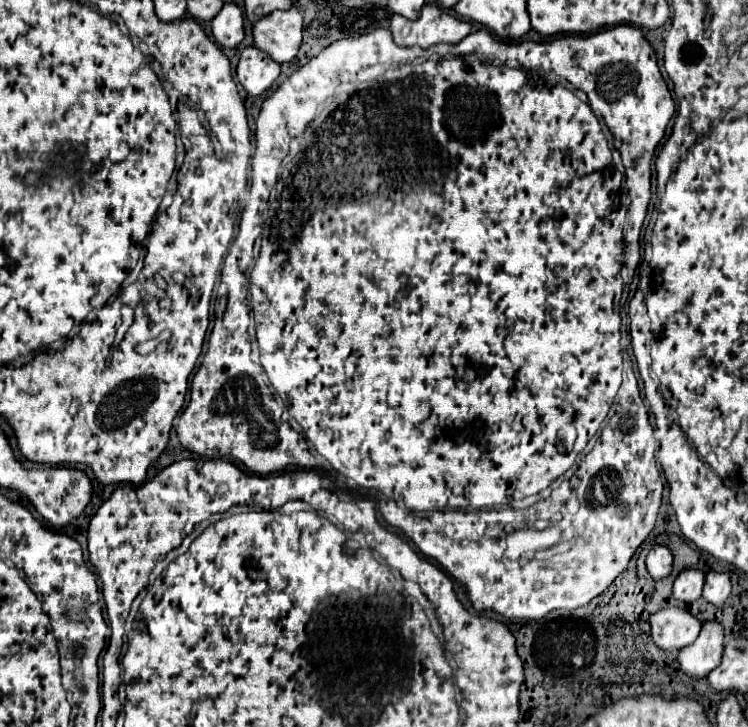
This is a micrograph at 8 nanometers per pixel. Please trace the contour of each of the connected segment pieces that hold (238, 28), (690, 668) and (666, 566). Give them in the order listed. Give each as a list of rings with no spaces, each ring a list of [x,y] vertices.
[[[226,3],[210,25],[220,47],[238,47],[244,39],[244,17],[240,7],[234,3]]]
[[[704,623],[694,645],[680,649],[680,669],[692,679],[704,679],[722,661],[724,631],[718,623]]]
[[[654,545],[646,557],[646,569],[654,579],[664,579],[672,571],[672,553],[668,547]]]

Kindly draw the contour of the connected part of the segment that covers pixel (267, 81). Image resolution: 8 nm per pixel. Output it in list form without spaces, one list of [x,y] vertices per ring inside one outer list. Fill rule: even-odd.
[[[246,47],[240,55],[238,63],[238,81],[246,89],[250,97],[260,97],[266,93],[278,79],[280,65],[276,65],[266,53],[260,49]]]

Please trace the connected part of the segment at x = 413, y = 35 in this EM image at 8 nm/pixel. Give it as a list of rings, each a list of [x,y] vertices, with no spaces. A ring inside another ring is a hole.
[[[424,5],[422,13],[416,21],[406,21],[404,17],[394,15],[390,19],[390,33],[392,33],[392,39],[396,41],[396,45],[402,45],[402,47],[418,45],[422,49],[428,49],[430,45],[436,45],[436,43],[450,43],[450,45],[460,43],[470,33],[470,23],[440,11],[436,5]]]

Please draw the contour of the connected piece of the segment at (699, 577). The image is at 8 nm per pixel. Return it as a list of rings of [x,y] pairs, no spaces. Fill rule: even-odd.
[[[684,569],[676,581],[674,581],[674,599],[690,605],[700,599],[702,595],[702,585],[704,585],[704,573],[698,569]]]

